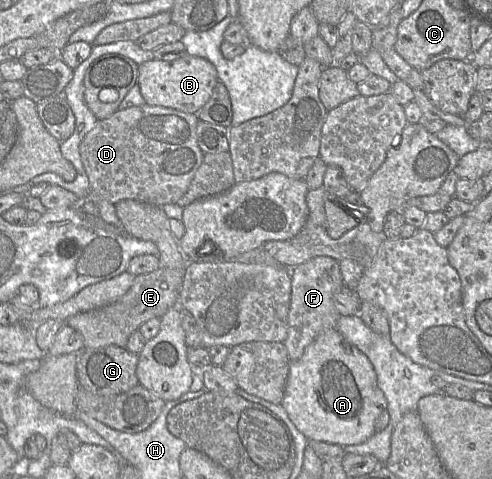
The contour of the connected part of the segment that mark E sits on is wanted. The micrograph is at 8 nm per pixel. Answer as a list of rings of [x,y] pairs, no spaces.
[[[165,267],[138,275],[129,290],[117,301],[71,316],[65,321],[65,324],[81,333],[84,339],[84,349],[108,345],[125,347],[129,336],[143,323],[152,318],[161,318],[169,309],[178,306],[183,277],[184,269]]]

